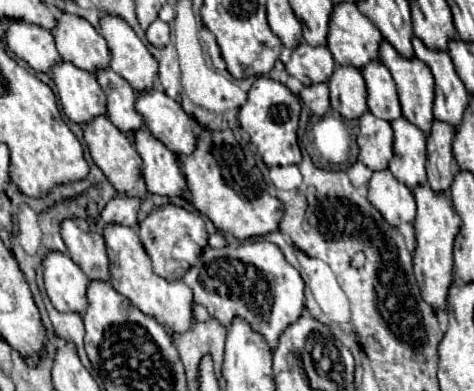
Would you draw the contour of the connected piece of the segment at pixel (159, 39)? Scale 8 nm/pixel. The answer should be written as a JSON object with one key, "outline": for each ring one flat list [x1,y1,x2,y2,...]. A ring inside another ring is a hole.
{"outline":[[156,19,148,29,146,29,146,37,154,47,164,47,170,43,170,29,168,23,164,23,162,19]]}

